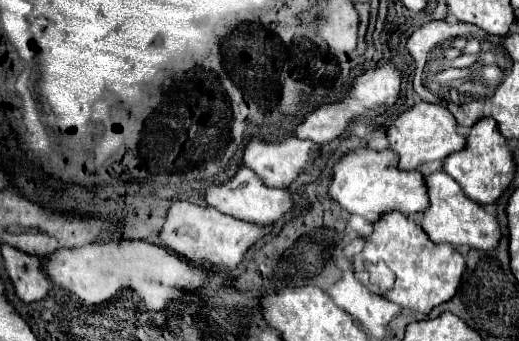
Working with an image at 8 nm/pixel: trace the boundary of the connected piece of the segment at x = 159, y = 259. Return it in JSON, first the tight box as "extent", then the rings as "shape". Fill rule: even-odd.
{"extent":[45,240,205,310],"shape":[[[111,240],[75,250],[61,248],[45,258],[45,272],[49,280],[77,294],[87,304],[101,304],[117,296],[121,290],[133,290],[141,296],[149,310],[163,310],[173,302],[181,300],[185,290],[199,290],[205,280],[205,272],[201,272],[199,268],[171,256],[159,244],[149,244],[141,240]]]}

